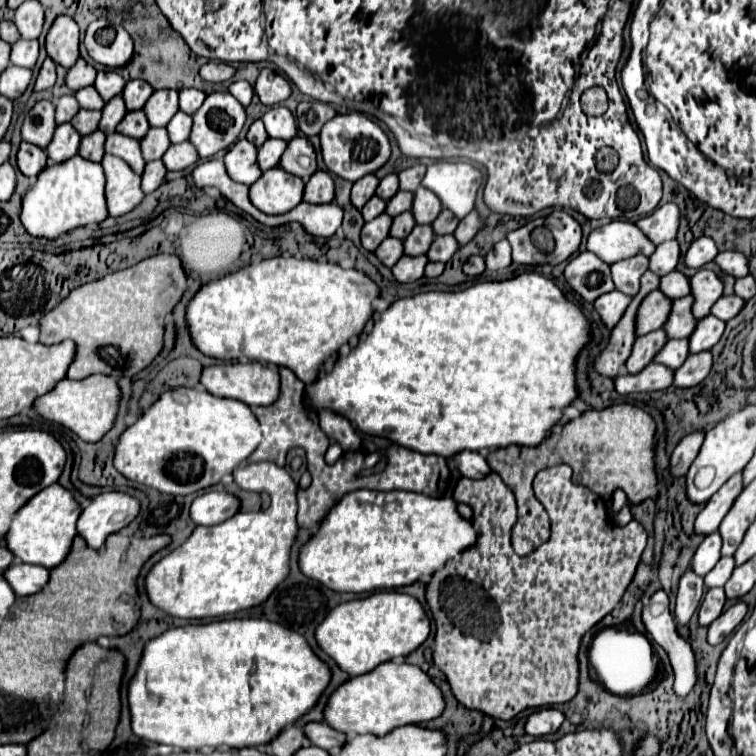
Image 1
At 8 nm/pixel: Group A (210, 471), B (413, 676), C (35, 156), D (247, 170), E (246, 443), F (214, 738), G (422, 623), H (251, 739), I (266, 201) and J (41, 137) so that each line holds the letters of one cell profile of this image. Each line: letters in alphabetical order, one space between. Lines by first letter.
A E
B
C
D
F H
G
I
J

